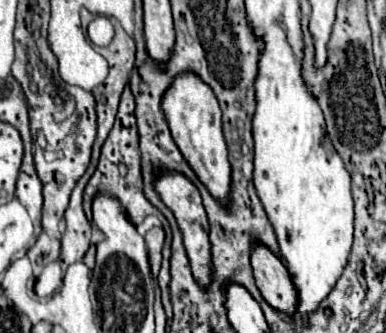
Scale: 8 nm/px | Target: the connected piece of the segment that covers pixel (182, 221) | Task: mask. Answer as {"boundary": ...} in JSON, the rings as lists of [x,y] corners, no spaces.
{"boundary":[[[161,175],[155,179],[155,189],[161,195],[163,203],[173,211],[179,229],[183,233],[183,243],[187,249],[187,257],[191,263],[191,271],[193,277],[197,279],[201,289],[209,289],[211,281],[213,281],[213,261],[211,261],[211,241],[209,241],[209,221],[207,221],[207,213],[203,209],[201,203],[201,195],[197,191],[197,187],[193,183],[189,183],[189,179],[185,179],[183,175]]]}

